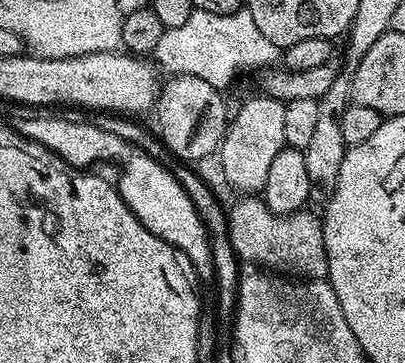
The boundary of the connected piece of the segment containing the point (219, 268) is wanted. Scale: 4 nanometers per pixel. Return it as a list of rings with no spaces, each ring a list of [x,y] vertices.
[[[155,133],[151,138],[151,153],[147,158],[152,158],[160,162],[173,177],[179,181],[181,188],[185,188],[185,196],[189,196],[189,200],[193,200],[193,208],[197,208],[197,216],[201,216],[201,220],[207,229],[207,236],[211,239],[211,255],[213,256],[213,264],[215,272],[213,281],[219,285],[219,310],[227,317],[227,320],[234,319],[235,308],[239,296],[239,280],[241,277],[241,260],[236,256],[235,249],[231,243],[231,233],[229,232],[228,211],[223,210],[223,206],[219,203],[219,198],[215,195],[215,190],[198,174],[198,169],[192,168],[190,165],[184,164],[180,159],[176,158],[170,150],[163,144],[163,139]]]

